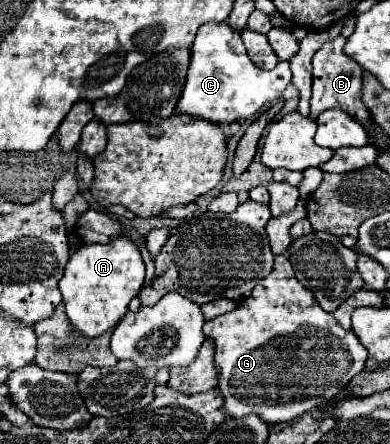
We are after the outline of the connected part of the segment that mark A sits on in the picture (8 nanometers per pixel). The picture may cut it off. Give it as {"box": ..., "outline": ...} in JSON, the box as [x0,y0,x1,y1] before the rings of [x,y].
{"box":[60,235,144,339],"outline":[[[120,235],[110,243],[82,245],[68,261],[60,279],[60,293],[70,323],[88,339],[114,327],[128,311],[128,303],[140,293],[144,283],[144,261],[134,241]]]}

